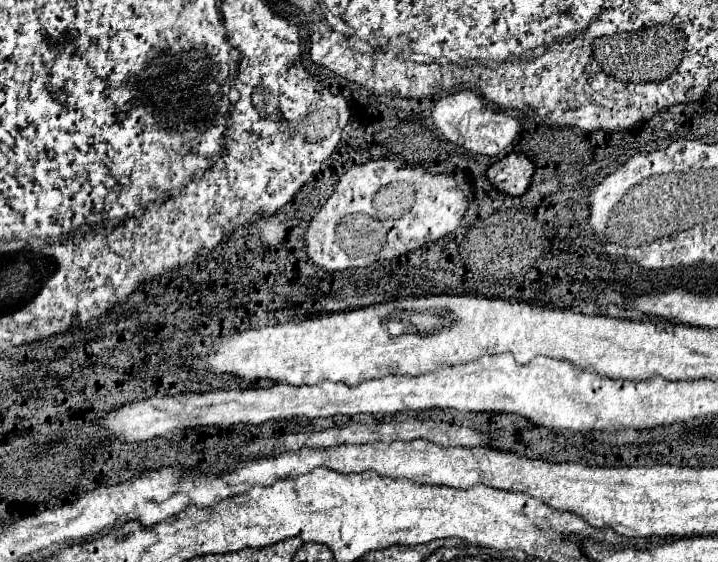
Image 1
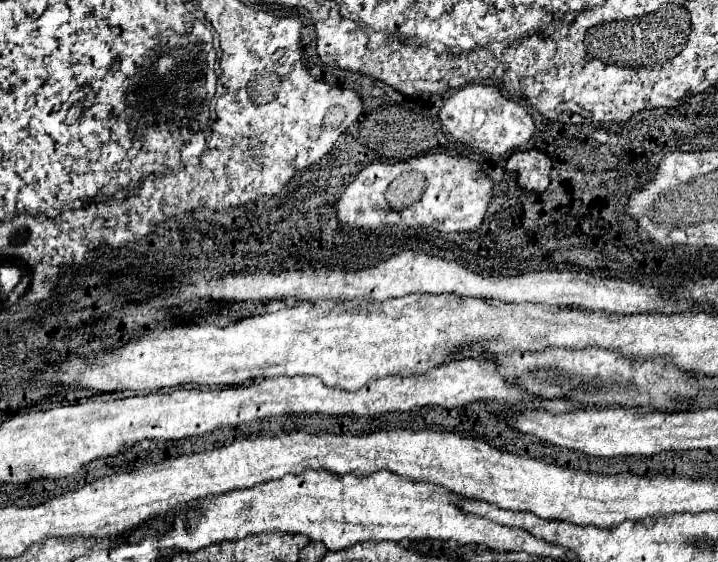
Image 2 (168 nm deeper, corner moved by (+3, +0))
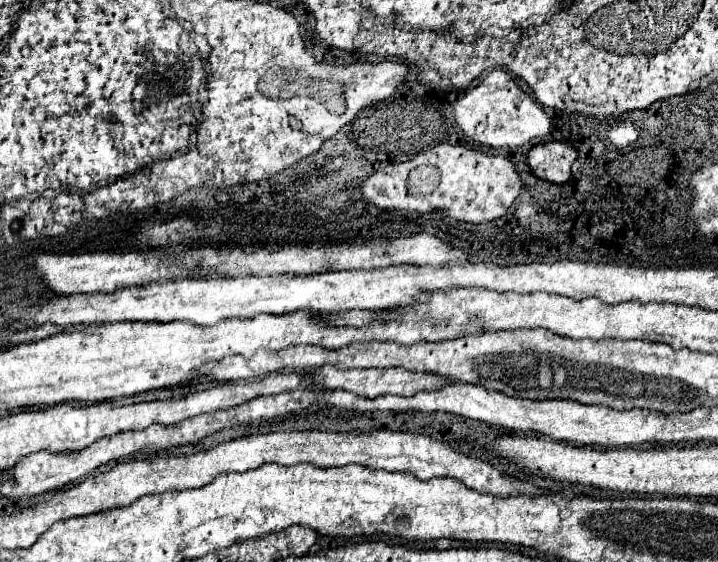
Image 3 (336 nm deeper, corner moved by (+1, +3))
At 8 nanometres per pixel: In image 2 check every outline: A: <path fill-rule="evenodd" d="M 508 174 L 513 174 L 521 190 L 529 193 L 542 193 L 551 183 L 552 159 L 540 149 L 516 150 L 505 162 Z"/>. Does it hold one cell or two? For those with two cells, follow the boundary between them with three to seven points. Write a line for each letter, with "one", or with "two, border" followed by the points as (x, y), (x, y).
A: one

